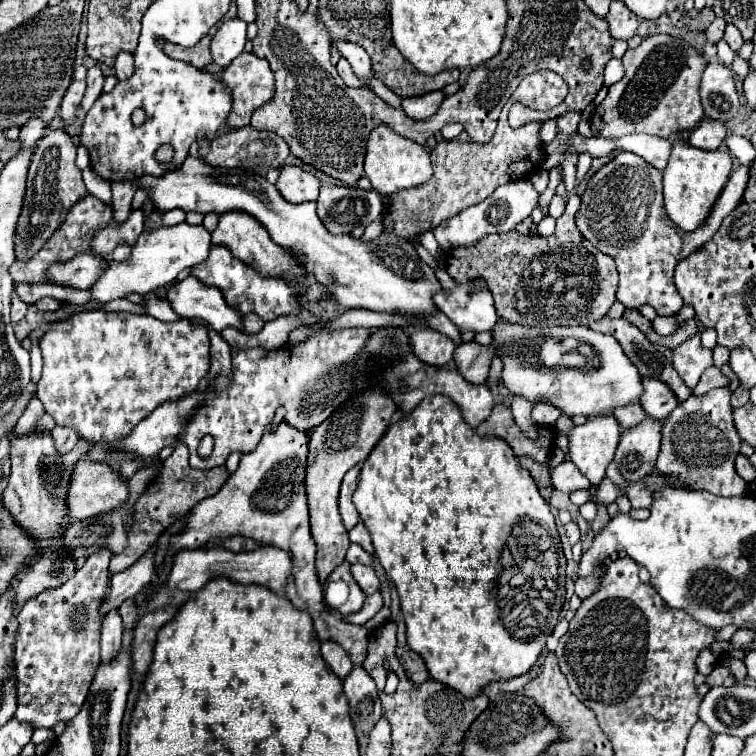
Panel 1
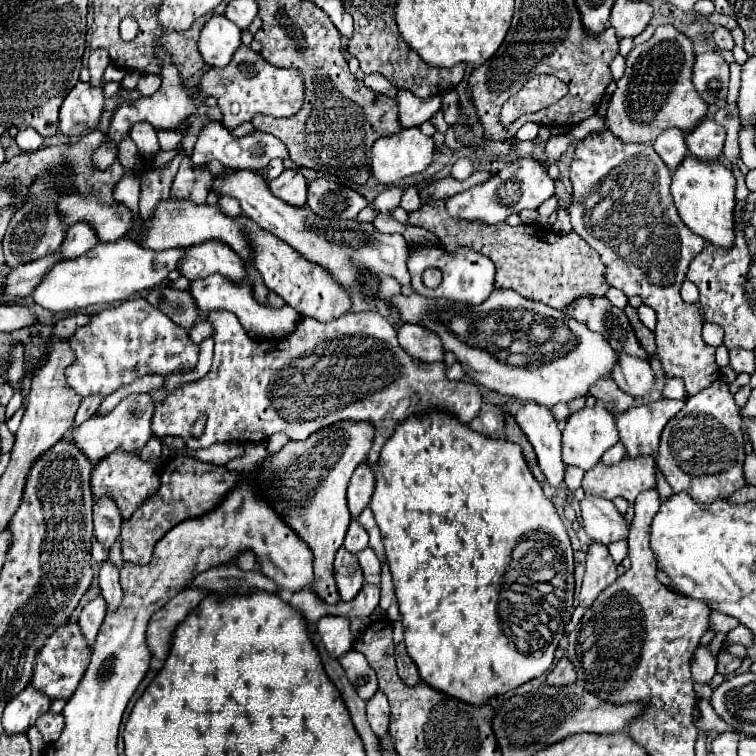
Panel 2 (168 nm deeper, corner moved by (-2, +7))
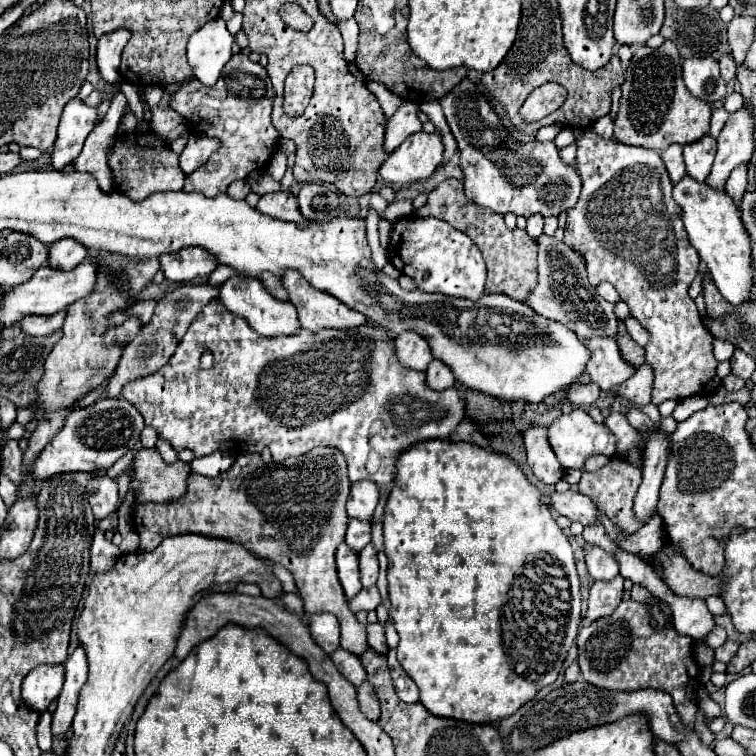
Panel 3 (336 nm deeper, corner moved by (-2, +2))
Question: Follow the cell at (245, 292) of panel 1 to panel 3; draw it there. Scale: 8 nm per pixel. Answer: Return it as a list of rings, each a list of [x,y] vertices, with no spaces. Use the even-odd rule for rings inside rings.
[[[186,247],[176,253],[164,253],[158,257],[158,261],[164,277],[174,283],[190,281],[194,277],[206,277],[218,267],[214,257],[208,257],[208,253],[198,247]]]

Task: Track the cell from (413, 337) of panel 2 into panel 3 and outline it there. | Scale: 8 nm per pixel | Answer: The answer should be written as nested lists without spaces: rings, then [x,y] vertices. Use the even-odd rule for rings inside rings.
[[[402,331],[396,339],[396,355],[398,361],[414,371],[426,371],[426,365],[434,359],[430,353],[430,345],[424,337],[414,331]]]

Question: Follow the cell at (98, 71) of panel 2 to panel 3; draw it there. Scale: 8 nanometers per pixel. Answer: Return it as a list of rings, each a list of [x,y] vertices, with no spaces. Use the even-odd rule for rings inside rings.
[[[114,29],[112,33],[106,33],[100,41],[98,41],[98,69],[100,75],[108,81],[108,83],[118,83],[120,81],[120,73],[118,73],[118,65],[120,65],[120,55],[122,49],[126,47],[128,39],[130,39],[130,29]]]

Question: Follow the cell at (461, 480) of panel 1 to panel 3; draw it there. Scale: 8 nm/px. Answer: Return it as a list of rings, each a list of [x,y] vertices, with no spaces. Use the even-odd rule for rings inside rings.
[[[448,439],[422,441],[422,445],[414,445],[414,449],[402,453],[396,463],[394,489],[384,511],[384,549],[388,557],[388,599],[392,605],[390,619],[400,635],[398,661],[408,677],[418,685],[420,703],[432,715],[478,725],[498,723],[514,715],[524,703],[532,701],[540,689],[552,685],[564,671],[564,661],[576,641],[582,621],[580,579],[576,573],[572,547],[564,531],[554,521],[550,509],[546,509],[544,495],[536,487],[532,487],[522,469],[508,455],[490,453],[472,443],[452,443]]]

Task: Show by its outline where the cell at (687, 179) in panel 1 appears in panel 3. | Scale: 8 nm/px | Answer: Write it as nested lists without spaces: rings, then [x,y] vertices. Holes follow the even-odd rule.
[[[684,177],[674,185],[674,201],[682,209],[682,223],[688,233],[690,245],[698,251],[700,261],[706,265],[716,289],[730,305],[750,303],[750,289],[754,285],[754,269],[750,257],[750,237],[740,219],[740,211],[726,197],[724,191],[714,191],[706,183]]]

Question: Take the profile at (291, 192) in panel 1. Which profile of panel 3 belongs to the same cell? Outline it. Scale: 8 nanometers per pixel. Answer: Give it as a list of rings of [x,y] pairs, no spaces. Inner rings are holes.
[[[280,191],[280,193],[268,193],[262,195],[256,209],[264,215],[270,215],[274,219],[282,219],[282,221],[292,221],[296,225],[313,225],[314,222],[306,221],[302,217],[302,213],[298,213],[298,203],[296,197],[288,191]]]

